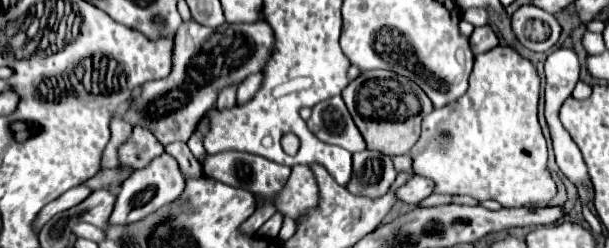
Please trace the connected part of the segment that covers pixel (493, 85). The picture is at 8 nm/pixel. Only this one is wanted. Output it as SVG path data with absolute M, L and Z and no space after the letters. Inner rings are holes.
M495 46L493 50L475 56L475 66L473 66L471 78L469 78L469 90L455 104L443 106L439 110L433 110L431 114L427 114L423 118L421 138L415 144L415 148L411 148L413 172L419 174L419 176L431 178L435 182L435 192L437 194L467 194L467 196L473 196L479 202L483 202L483 200L497 200L505 208L519 208L519 206L525 206L525 204L547 202L549 198L555 196L557 188L555 188L555 182L553 182L553 178L551 178L551 174L547 170L547 142L545 142L541 126L537 122L537 102L539 102L539 76L537 76L537 70L535 70L535 66L527 58L519 56L517 50L513 50L509 46Z

